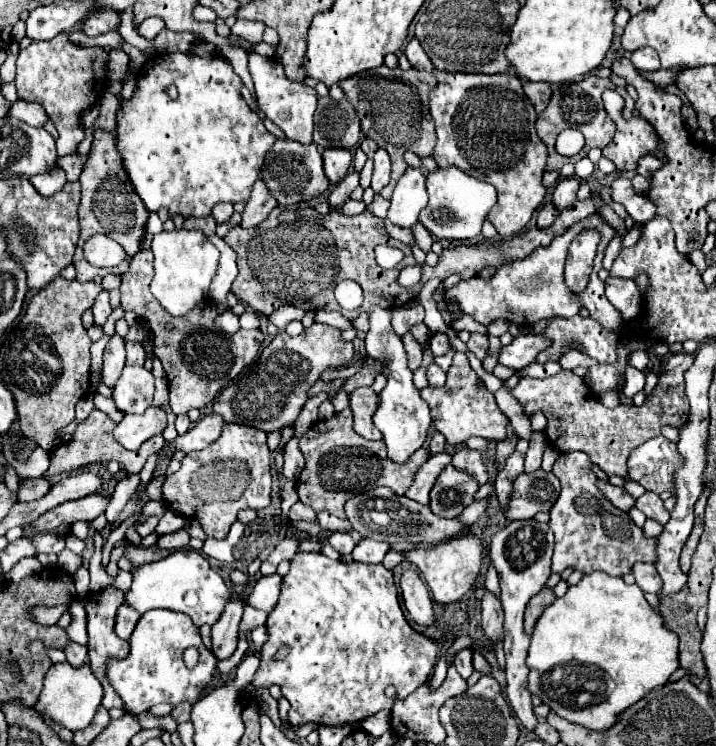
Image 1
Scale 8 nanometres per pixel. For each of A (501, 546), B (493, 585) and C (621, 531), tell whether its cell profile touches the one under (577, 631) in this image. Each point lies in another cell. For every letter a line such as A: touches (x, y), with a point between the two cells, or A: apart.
A: touches (527, 666)
B: apart
C: touches (603, 572)

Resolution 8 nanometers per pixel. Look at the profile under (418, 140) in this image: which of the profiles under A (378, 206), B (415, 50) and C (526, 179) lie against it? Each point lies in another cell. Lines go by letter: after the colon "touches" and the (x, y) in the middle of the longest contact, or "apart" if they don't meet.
A: touches (383, 196)
B: touches (422, 70)
C: touches (430, 114)

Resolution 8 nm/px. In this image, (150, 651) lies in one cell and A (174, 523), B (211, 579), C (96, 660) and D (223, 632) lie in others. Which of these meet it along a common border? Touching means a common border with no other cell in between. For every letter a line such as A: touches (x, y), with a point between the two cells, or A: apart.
A: apart
B: touches (174, 611)
C: touches (107, 678)
D: touches (214, 654)

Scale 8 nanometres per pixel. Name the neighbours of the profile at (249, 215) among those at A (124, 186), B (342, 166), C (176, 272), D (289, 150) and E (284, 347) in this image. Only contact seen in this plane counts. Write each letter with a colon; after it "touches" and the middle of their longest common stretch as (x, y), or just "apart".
A: apart
B: apart
C: apart
D: touches (269, 190)
E: apart

